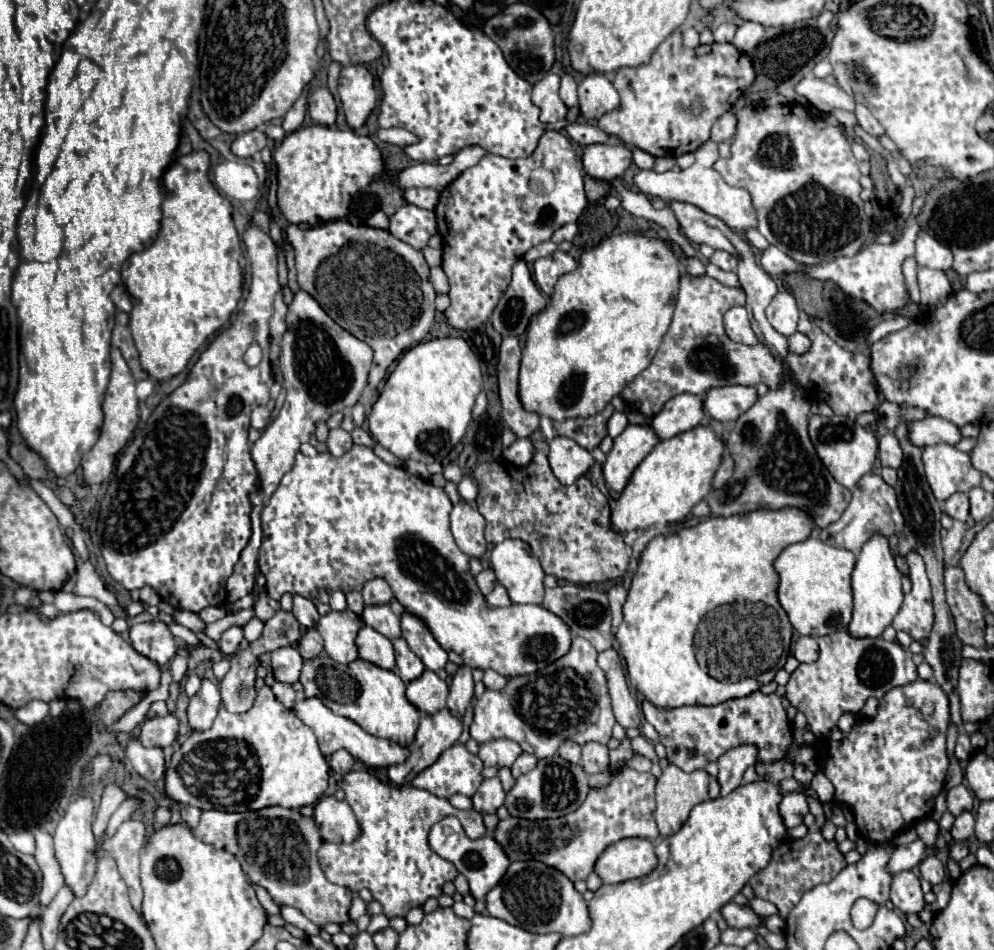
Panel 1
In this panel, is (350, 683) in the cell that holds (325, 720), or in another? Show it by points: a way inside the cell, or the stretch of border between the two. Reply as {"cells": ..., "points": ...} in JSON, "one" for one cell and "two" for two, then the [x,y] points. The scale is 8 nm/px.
{"cells":"two","points":[[305,697],[319,698],[324,703],[324,706],[330,708],[334,714],[353,720],[364,732],[404,746]]}

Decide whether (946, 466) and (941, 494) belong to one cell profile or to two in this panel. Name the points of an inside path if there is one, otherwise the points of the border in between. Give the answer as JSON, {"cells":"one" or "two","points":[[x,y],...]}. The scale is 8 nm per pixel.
{"cells":"one","points":[[944,480]]}

